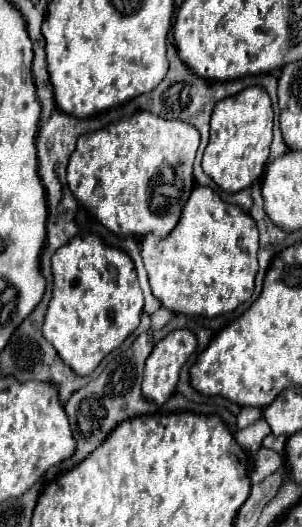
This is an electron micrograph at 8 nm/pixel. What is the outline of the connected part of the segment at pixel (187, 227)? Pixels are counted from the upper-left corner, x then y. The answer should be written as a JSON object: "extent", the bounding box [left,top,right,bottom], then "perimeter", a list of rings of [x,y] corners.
{"extent":[141,186,259,316],"perimeter":[[[195,186],[183,212],[179,224],[171,232],[171,236],[157,238],[155,234],[147,234],[141,242],[143,264],[149,274],[153,296],[171,312],[187,314],[187,316],[219,316],[235,310],[239,304],[247,302],[253,296],[253,282],[257,274],[257,248],[259,234],[255,220],[239,210],[239,206],[223,202],[209,186]]]}

